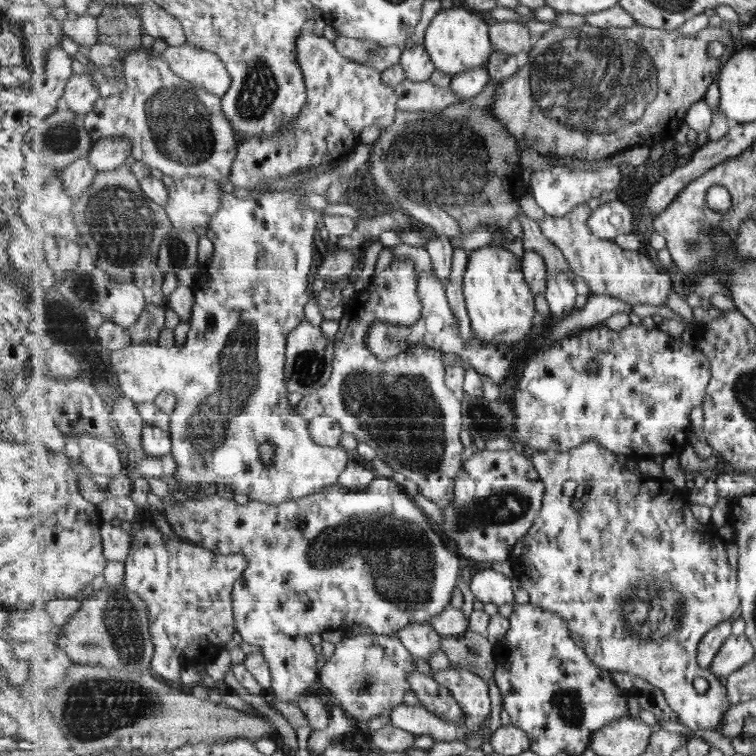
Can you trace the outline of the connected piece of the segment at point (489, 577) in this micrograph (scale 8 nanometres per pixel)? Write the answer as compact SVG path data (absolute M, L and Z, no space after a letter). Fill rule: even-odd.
M476 569L470 589L475 600L481 603L492 603L497 607L503 604L515 605L513 582L504 573L492 569Z

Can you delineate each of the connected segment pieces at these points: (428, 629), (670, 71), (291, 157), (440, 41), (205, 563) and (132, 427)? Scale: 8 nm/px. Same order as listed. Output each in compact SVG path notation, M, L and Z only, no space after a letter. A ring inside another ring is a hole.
M431 623L411 624L394 634L401 644L417 658L429 660L433 654L441 651L441 636L433 630Z
M585 23L583 26L563 28L554 26L539 37L530 50L529 55L524 59L522 67L517 74L510 76L507 81L497 87L496 96L493 97L493 105L489 112L495 118L501 121L501 124L507 128L507 132L517 140L519 150L535 149L541 155L556 156L557 158L577 158L585 161L599 161L601 159L612 157L613 155L623 152L626 149L651 146L656 143L665 143L677 136L677 132L681 130L681 126L685 123L689 108L706 98L709 88L716 85L718 76L724 64L736 53L733 49L733 36L727 28L721 27L705 27L693 36L685 37L677 31L677 29L669 30L665 28L649 28L639 24L631 27L609 27L597 30L597 28ZM713 40L718 40L727 46L727 52L722 57L711 57L707 48Z
M305 33L297 41L297 50L308 89L307 103L297 122L279 135L237 135L237 157L228 182L230 188L240 193L252 192L263 178L285 178L348 157L361 144L361 132L365 128L375 126L383 130L394 124L398 114L396 88L384 84L382 72L343 56L334 41Z
M451 7L445 11L439 10L426 27L423 43L436 69L453 76L486 66L492 55L490 26L481 18L480 13L470 9Z
M153 523L135 534L131 547L123 582L148 605L156 644L152 672L165 682L179 685L181 670L197 663L207 667L221 651L233 646L233 587L244 576L249 561L241 553L221 558L177 535L167 537Z
M119 395L114 400L114 406L111 409L122 439L125 444L127 442L131 444L132 456L143 458L148 456L142 447L142 430L146 424L138 407L139 405L132 398L127 395Z

